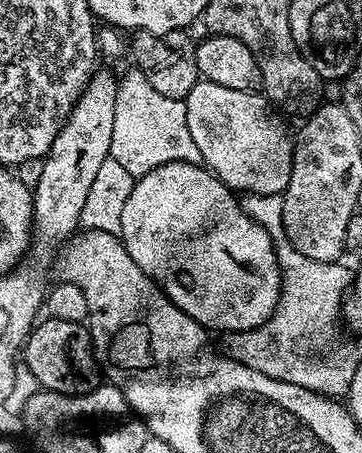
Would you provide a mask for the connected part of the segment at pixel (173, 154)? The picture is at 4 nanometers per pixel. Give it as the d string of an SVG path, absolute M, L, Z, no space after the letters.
M136 68L129 70L125 78L118 81L109 157L136 178L173 161L202 163L201 150L189 133L186 101L168 98L156 92L142 71Z

